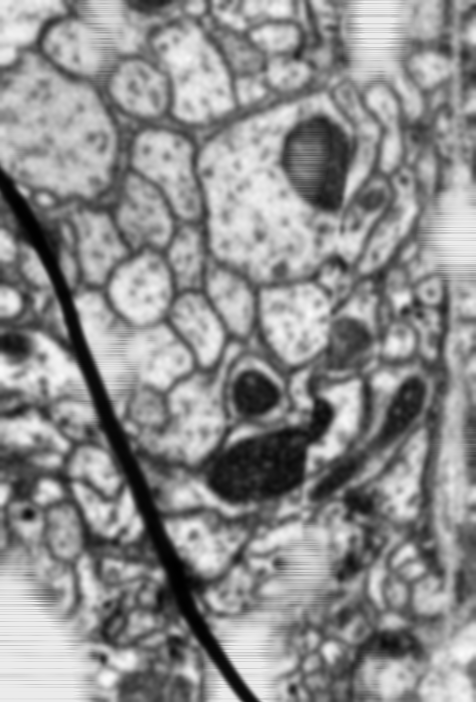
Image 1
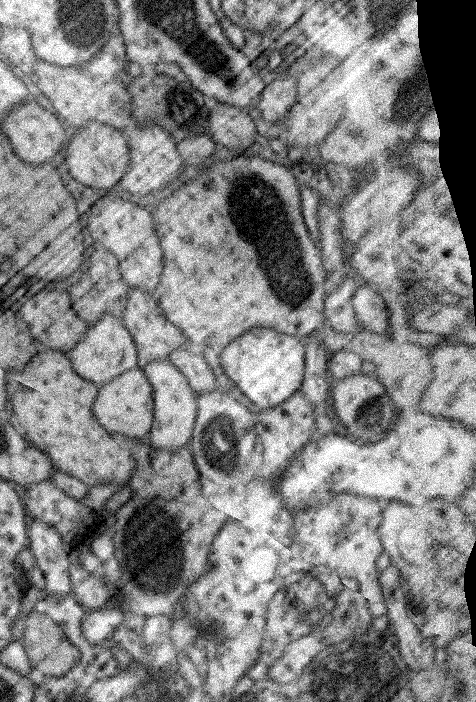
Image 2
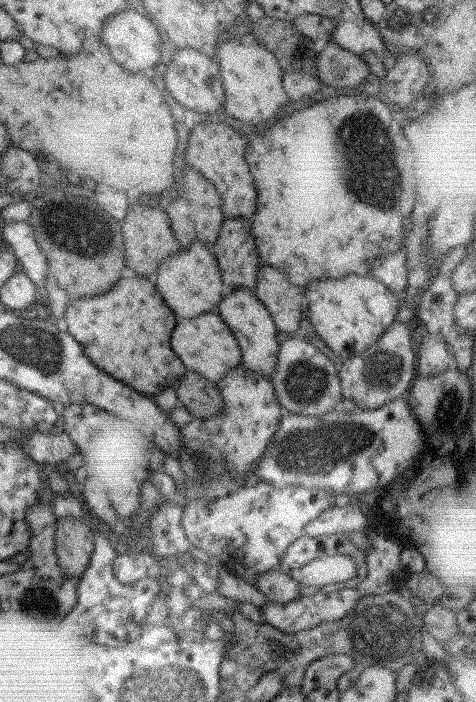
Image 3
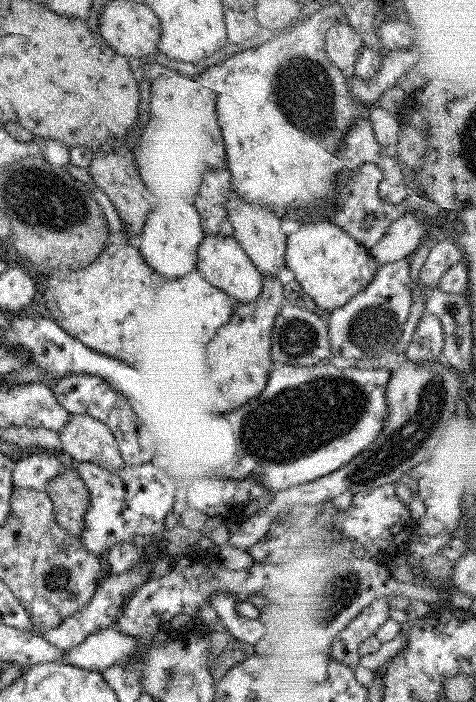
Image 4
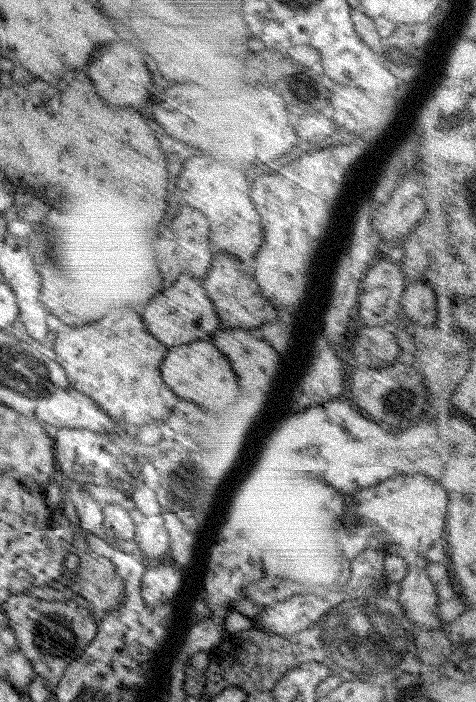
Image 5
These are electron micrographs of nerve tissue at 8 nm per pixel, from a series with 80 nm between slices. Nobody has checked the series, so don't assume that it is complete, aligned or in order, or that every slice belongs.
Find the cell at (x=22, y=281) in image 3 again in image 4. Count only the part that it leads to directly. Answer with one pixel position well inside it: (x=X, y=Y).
(x=13, y=290)

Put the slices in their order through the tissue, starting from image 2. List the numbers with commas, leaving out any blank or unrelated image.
2, 5, 3, 1, 4

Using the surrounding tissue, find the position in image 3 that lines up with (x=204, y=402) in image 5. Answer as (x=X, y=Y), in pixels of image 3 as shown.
(x=212, y=376)

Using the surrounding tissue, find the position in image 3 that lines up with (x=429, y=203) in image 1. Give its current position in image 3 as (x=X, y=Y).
(x=466, y=230)

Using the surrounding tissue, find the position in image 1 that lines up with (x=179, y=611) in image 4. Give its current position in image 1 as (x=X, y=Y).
(x=163, y=634)

